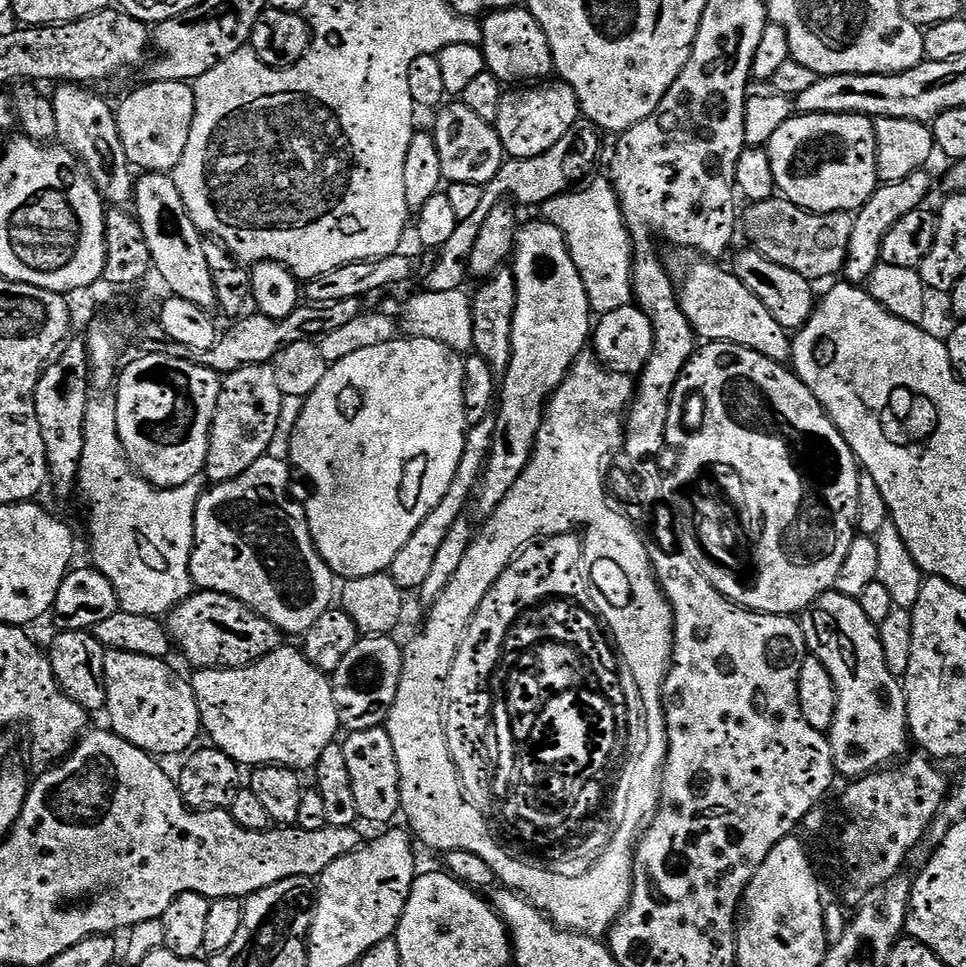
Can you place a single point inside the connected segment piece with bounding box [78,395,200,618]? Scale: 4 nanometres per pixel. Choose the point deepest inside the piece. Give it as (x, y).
(143, 535)

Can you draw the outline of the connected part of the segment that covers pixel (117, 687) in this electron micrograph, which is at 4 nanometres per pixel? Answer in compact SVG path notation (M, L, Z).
M105 651L104 687L108 690L106 713L112 719L111 731L142 750L153 754L186 753L202 736L196 697L163 659L142 653Z

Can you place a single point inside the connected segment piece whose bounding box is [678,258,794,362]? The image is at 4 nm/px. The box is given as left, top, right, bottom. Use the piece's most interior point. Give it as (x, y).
(720, 308)

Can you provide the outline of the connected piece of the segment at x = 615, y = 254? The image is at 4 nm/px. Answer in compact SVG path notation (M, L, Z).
M593 178L585 179L556 197L550 209L580 272L589 309L601 316L629 307L633 301L633 244L613 183L604 178Z

